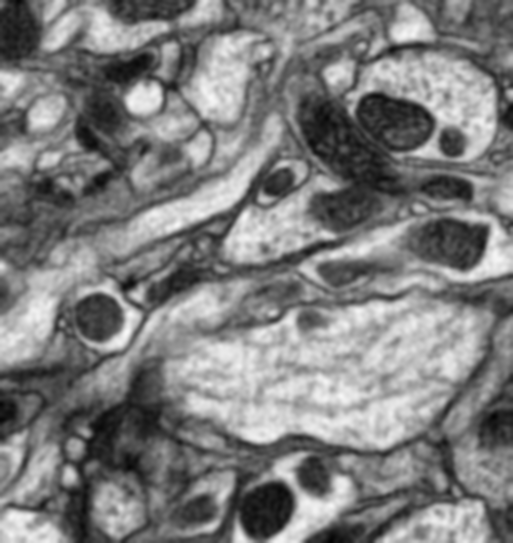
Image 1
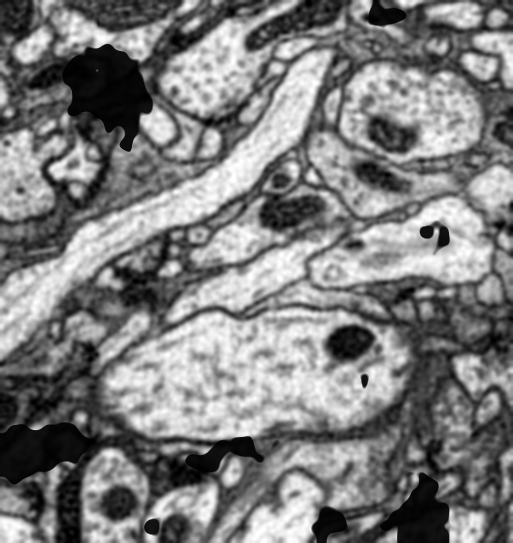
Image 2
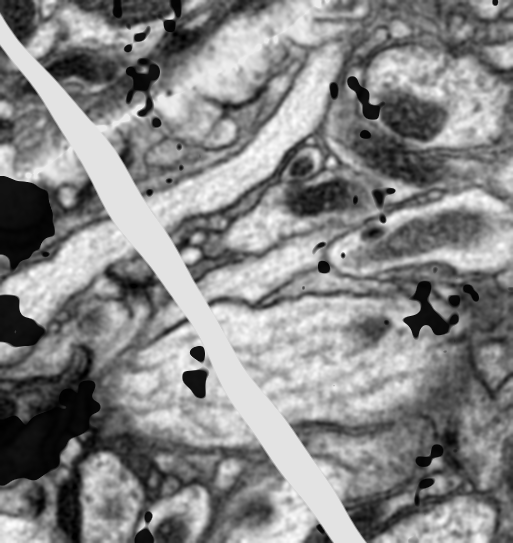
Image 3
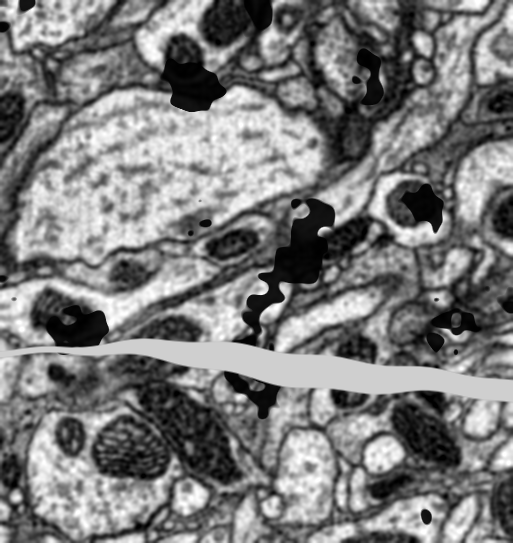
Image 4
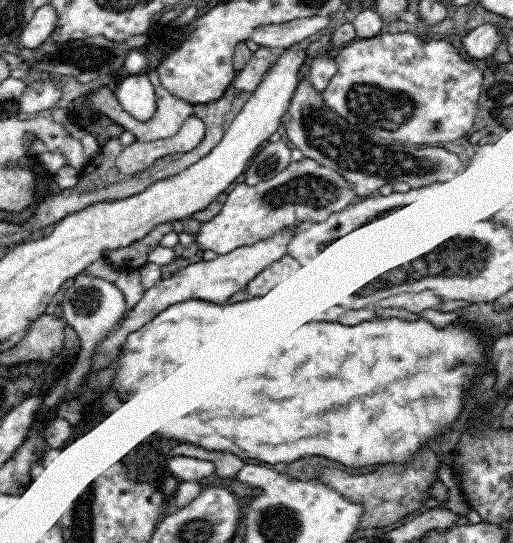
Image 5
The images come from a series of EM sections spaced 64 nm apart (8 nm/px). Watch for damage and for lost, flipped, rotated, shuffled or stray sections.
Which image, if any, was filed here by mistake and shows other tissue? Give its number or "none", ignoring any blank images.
none

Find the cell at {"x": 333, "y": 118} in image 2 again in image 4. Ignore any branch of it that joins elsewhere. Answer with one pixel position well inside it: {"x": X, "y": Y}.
{"x": 189, "y": 496}

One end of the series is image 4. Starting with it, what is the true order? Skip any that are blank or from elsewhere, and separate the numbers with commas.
4, 1, 5, 3, 2

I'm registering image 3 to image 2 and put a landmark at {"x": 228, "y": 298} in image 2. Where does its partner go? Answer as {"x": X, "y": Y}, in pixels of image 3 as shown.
{"x": 245, "y": 287}

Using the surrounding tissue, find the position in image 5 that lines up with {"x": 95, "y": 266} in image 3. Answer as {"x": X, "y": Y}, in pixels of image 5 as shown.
{"x": 91, "y": 247}

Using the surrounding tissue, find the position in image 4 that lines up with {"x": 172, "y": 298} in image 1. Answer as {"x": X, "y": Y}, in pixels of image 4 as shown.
{"x": 339, "y": 231}

